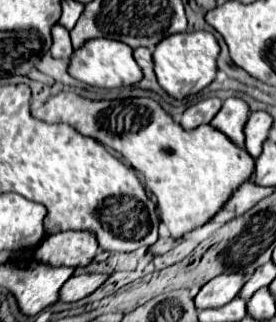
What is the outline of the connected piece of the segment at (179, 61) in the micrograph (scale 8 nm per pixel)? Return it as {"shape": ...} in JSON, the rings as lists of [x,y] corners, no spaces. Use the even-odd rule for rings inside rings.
{"shape":[[[183,32],[161,40],[153,52],[159,86],[173,98],[187,98],[201,92],[215,80],[219,44],[211,32]]]}

